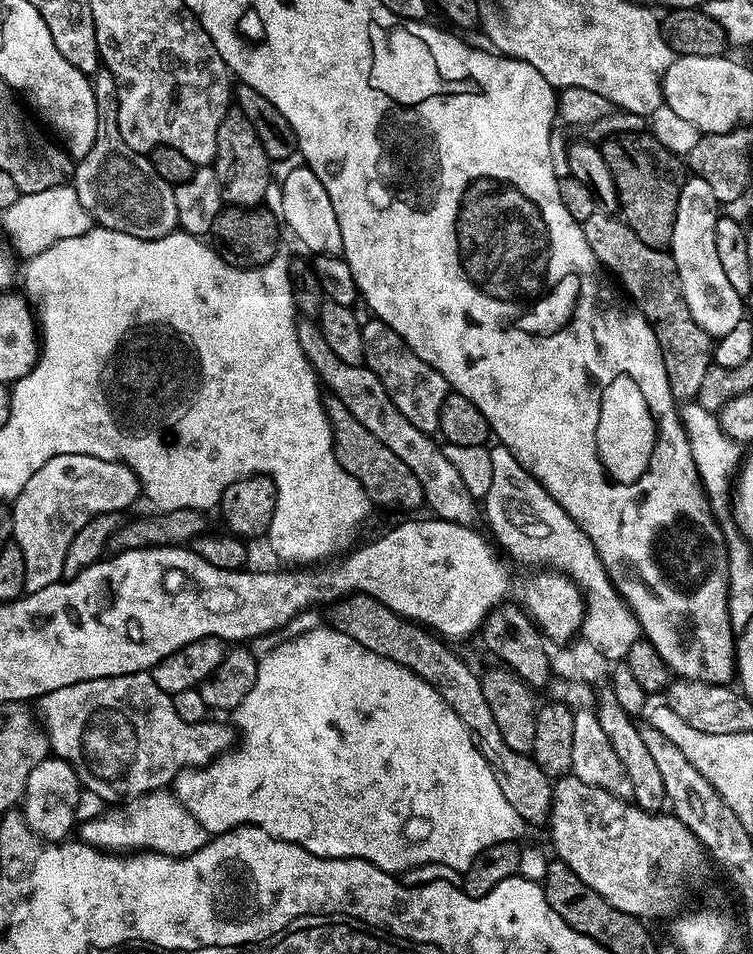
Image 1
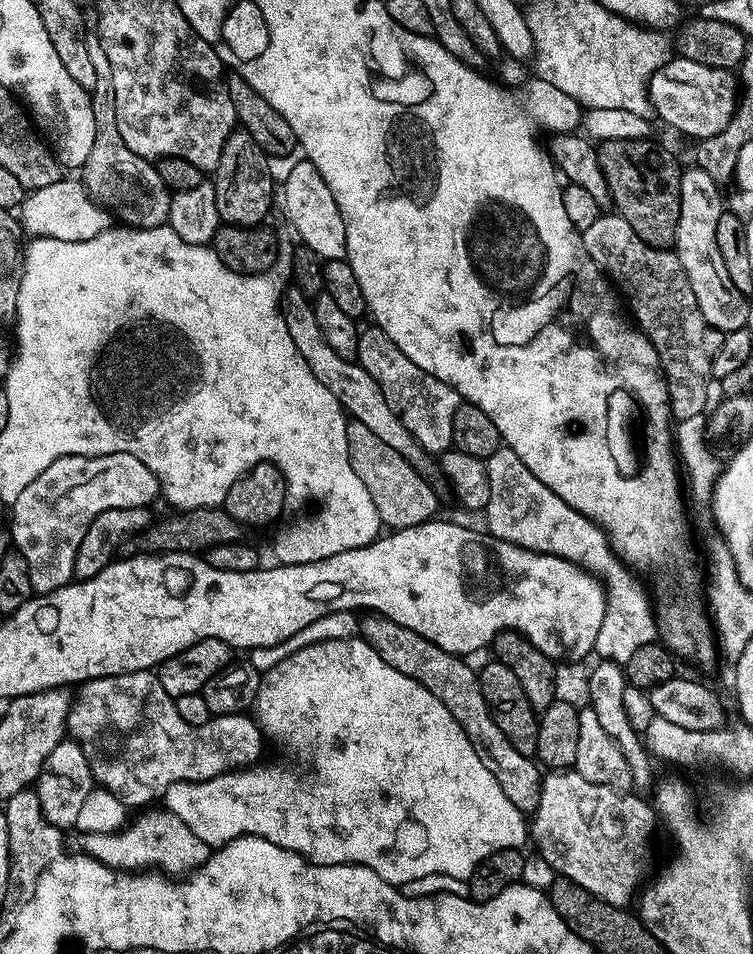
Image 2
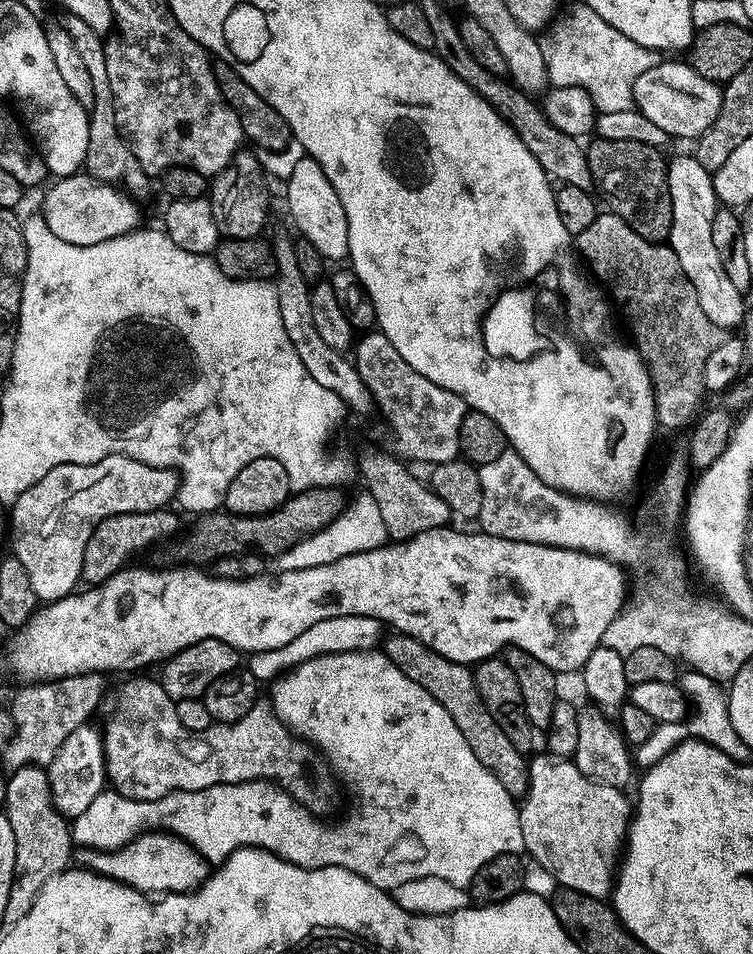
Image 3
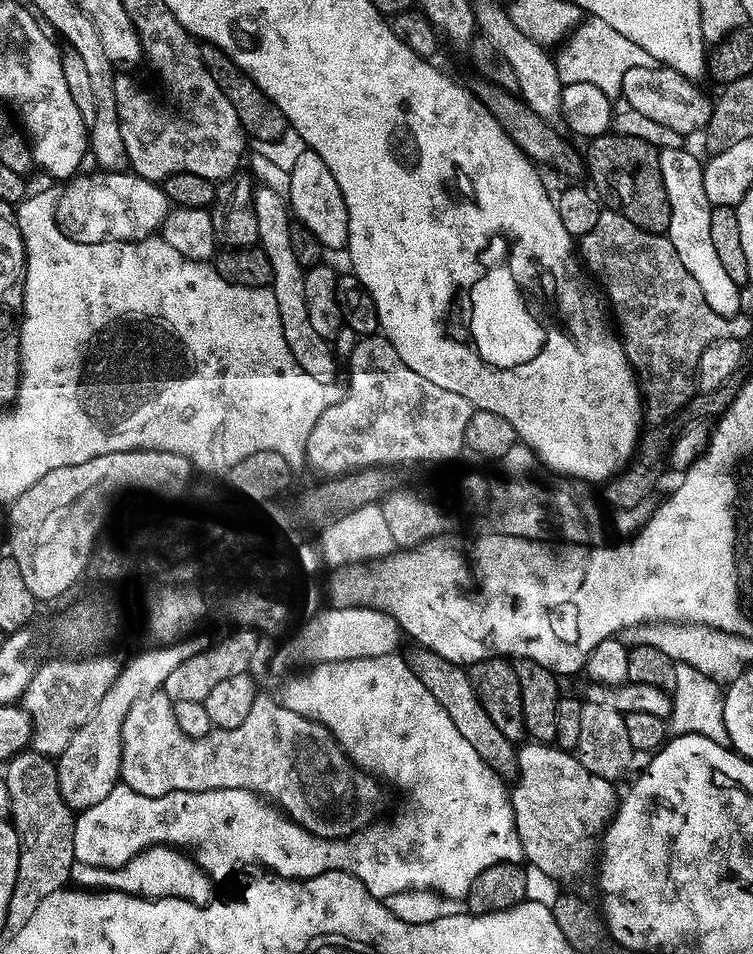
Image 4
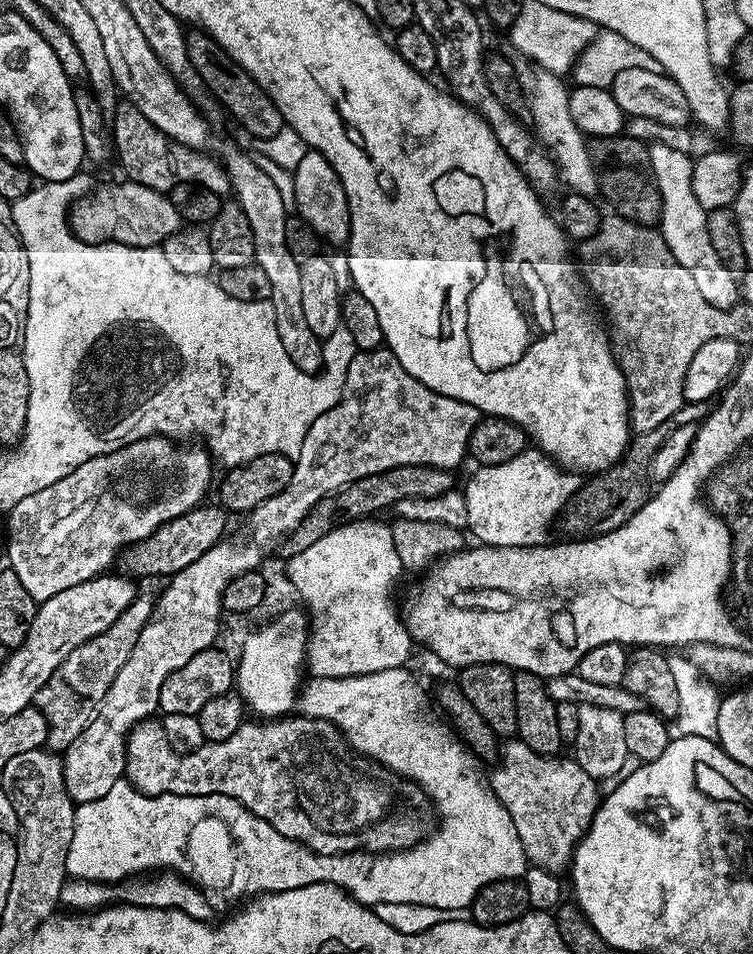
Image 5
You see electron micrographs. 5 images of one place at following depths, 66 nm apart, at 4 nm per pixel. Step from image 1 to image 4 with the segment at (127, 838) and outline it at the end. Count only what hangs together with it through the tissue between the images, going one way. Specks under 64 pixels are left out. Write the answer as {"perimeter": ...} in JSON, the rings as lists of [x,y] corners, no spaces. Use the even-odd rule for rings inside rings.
{"perimeter":[[[170,846],[147,848],[122,867],[101,871],[99,876],[101,889],[111,890],[113,893],[124,893],[127,896],[138,896],[146,900],[183,902],[203,906],[214,896],[213,881],[183,851],[175,850]]]}

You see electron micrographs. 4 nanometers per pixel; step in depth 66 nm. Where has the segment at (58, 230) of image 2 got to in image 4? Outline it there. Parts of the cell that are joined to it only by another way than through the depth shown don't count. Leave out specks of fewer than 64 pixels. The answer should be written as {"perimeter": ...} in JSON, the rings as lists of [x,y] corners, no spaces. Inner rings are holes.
{"perimeter":[[[95,170],[89,176],[77,175],[63,185],[64,193],[58,196],[58,219],[60,228],[71,240],[79,244],[110,244],[135,242],[155,237],[161,231],[170,211],[170,203],[159,183],[143,180],[131,171],[110,172]]]}

